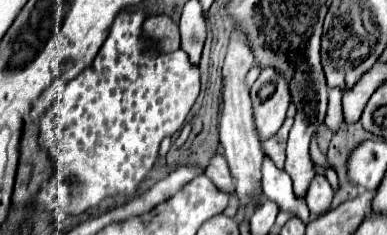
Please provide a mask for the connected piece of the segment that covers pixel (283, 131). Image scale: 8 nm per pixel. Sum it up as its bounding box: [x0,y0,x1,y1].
[262,119,292,169]

